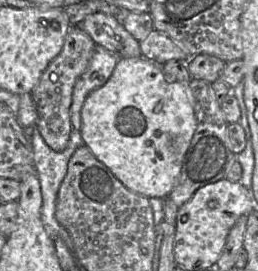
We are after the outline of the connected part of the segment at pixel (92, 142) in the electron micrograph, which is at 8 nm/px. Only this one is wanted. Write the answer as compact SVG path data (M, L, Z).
M143 56L119 58L107 82L88 94L81 109L83 143L126 188L146 197L166 198L173 190L195 129L189 82L166 81L155 62Z

